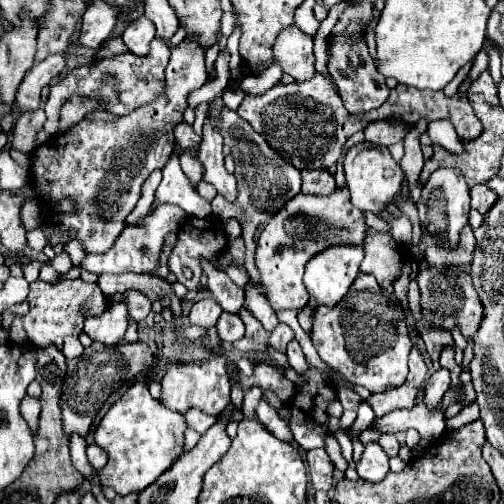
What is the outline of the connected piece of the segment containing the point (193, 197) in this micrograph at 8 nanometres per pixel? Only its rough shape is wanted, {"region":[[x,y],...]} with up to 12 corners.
{"region":[[181,149],[169,157],[151,209],[175,203],[189,217],[209,217],[181,169]]}

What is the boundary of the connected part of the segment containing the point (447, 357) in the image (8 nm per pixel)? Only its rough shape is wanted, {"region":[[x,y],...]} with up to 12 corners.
{"region":[[455,345],[441,351],[439,363],[451,371],[451,385],[459,385],[461,367],[455,363]]}

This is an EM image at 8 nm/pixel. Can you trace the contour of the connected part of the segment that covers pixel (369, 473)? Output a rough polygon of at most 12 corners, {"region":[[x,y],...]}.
{"region":[[369,443],[357,463],[361,479],[379,483],[389,473],[389,457]]}

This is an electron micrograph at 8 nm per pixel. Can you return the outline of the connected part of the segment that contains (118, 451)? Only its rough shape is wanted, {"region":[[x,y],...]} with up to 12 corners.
{"region":[[137,381],[101,419],[97,471],[143,491],[183,451],[185,417]]}

